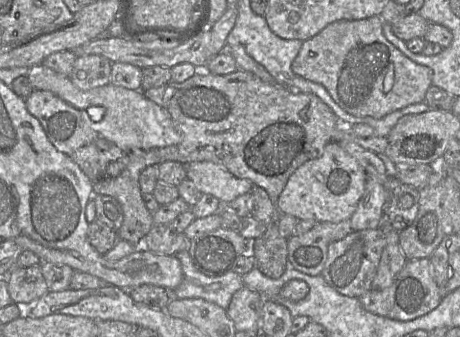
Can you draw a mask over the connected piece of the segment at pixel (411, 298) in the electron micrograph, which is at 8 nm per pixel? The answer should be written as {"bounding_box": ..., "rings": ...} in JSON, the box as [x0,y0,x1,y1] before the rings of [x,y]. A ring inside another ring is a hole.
{"bounding_box":[359,258,441,321],"rings":[[[429,258],[407,260],[392,284],[381,290],[368,290],[359,301],[362,307],[373,314],[399,321],[410,321],[434,310],[441,302],[441,292],[432,278]]]}

